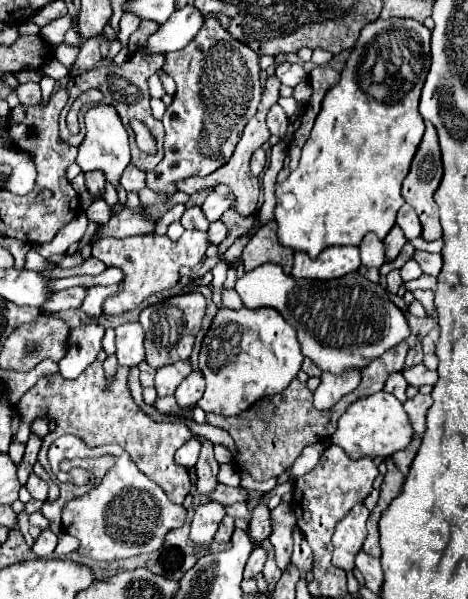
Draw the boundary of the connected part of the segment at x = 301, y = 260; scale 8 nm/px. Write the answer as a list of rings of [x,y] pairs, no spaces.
[[[331,246],[317,258],[309,258],[305,252],[295,252],[295,264],[291,276],[311,280],[333,280],[349,272],[359,270],[361,258],[357,246]]]

